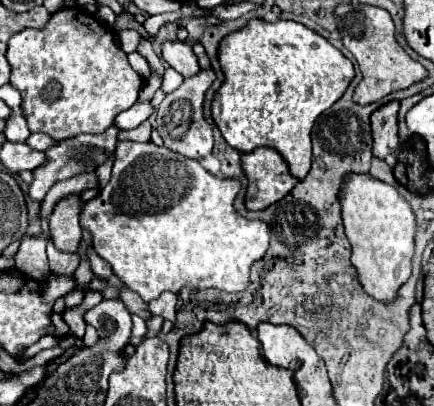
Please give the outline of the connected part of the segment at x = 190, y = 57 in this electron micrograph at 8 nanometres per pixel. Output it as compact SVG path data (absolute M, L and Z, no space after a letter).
M162 42L162 60L170 68L180 72L184 78L200 72L198 60L196 60L192 48L184 42Z

